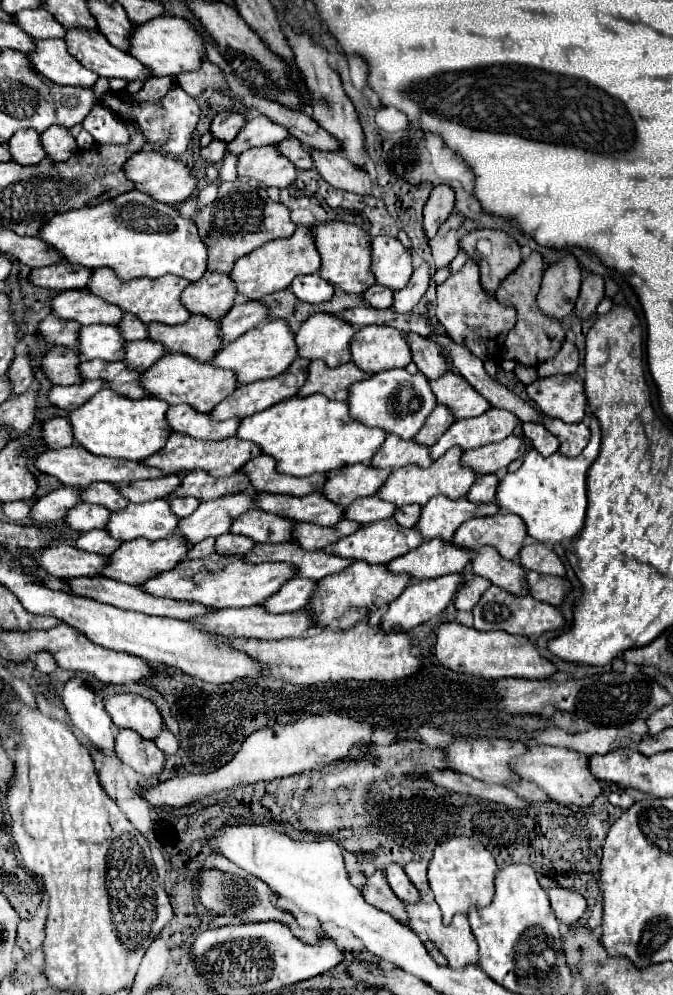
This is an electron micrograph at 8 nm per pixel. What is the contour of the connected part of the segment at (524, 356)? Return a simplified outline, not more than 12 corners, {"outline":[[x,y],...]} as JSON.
{"outline":[[531,252],[497,288],[517,310],[505,358],[537,366],[555,356],[565,322],[537,306],[543,258]]}

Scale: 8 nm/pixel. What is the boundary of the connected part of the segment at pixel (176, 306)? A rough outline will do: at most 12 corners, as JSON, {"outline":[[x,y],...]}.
{"outline":[[93,272],[87,288],[145,324],[183,324],[191,312],[177,276],[121,280]]}

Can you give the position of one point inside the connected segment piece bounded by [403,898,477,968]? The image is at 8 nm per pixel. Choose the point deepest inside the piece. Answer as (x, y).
(455, 941)

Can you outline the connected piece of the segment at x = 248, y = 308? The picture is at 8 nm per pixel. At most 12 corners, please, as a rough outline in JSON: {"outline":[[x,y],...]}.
{"outline":[[261,300],[235,304],[221,320],[221,336],[235,340],[269,318]]}

